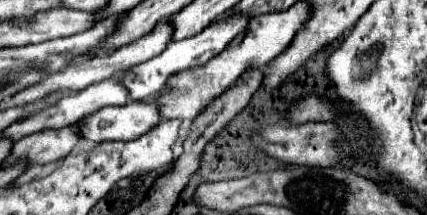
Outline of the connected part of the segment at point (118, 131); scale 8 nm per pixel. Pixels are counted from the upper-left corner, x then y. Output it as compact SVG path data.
M129 101L123 107L105 107L81 119L79 131L91 141L133 141L159 125L159 121L159 105Z

